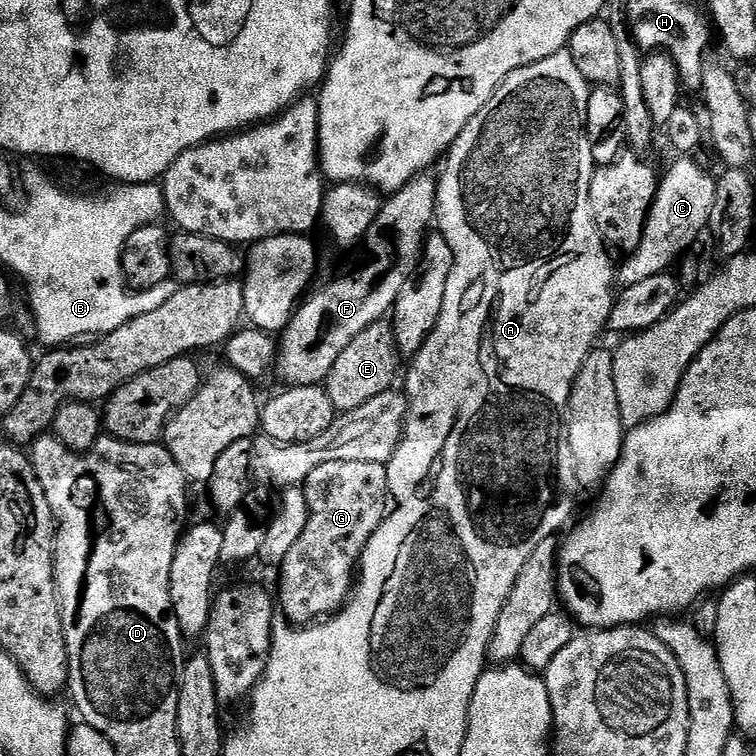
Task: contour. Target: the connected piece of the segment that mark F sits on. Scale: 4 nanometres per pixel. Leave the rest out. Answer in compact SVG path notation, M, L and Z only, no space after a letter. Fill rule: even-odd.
M420 173L402 190L385 199L378 218L365 236L364 250L372 259L349 276L330 281L321 292L313 291L297 307L292 321L279 333L274 376L294 388L323 385L342 350L362 330L379 323L391 311L403 283L419 264L424 241L435 219L438 188L433 173Z

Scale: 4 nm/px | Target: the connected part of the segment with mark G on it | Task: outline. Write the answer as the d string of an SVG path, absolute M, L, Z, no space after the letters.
M326 462L318 470L310 473L302 485L308 503L308 521L306 528L294 542L290 554L278 565L280 572L279 611L285 612L287 619L296 626L315 624L344 607L354 587L354 573L360 563L360 555L370 542L374 530L382 526L390 511L390 493L388 491L388 469L378 462Z

